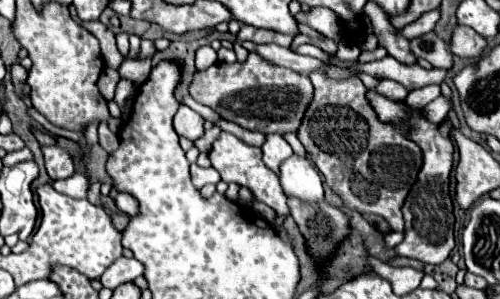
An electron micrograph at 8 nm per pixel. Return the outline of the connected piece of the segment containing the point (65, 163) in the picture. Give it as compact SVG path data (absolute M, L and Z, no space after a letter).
M42 145L42 153L44 153L46 171L52 181L68 179L74 173L72 157L60 145Z

